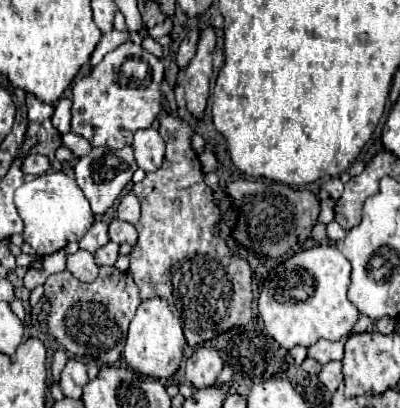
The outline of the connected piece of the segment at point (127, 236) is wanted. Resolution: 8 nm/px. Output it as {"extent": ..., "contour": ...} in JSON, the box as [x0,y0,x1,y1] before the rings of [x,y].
{"extent":[108,218,138,246],"contour":[[[114,218],[114,220],[110,222],[108,234],[110,234],[110,240],[112,240],[112,242],[118,242],[118,244],[128,242],[128,244],[134,246],[136,240],[138,240],[136,226],[130,224],[130,222],[122,222],[122,220],[118,220],[118,218]]]}

